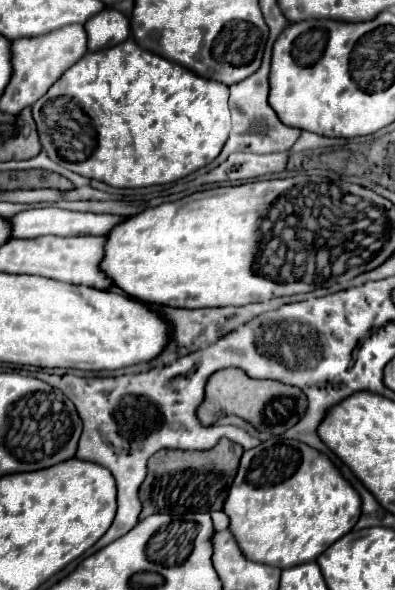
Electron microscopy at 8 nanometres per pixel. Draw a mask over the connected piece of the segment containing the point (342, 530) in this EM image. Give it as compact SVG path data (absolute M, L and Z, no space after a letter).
M276 436L242 454L238 474L224 504L224 512L230 518L230 532L244 550L244 556L276 568L290 568L318 558L328 546L354 528L360 518L360 508L362 500L358 492L326 454L300 440Z

